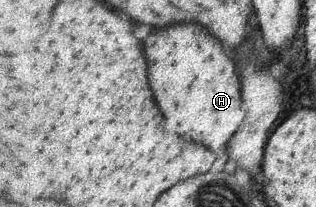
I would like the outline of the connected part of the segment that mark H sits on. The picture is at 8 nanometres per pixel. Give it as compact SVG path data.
M173 26L173 30L159 30L147 40L147 56L151 62L151 82L155 96L165 112L167 133L193 138L211 150L227 150L247 112L243 110L243 82L235 60L227 54L223 42L203 26Z

